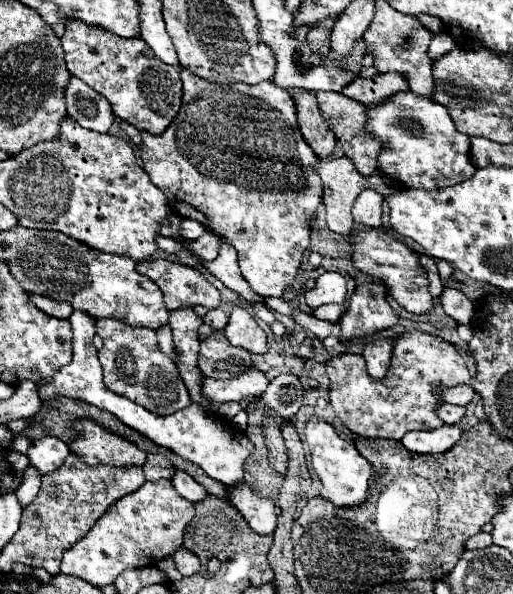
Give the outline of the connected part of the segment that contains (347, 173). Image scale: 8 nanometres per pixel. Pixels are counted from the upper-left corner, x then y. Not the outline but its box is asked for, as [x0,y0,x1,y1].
[315,156,399,236]

